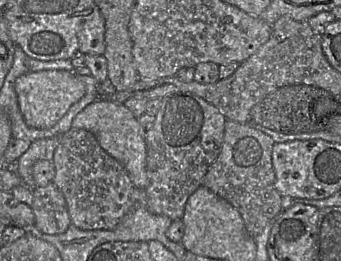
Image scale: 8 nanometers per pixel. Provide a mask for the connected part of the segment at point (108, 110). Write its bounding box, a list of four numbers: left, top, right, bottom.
[72,99,149,189]

